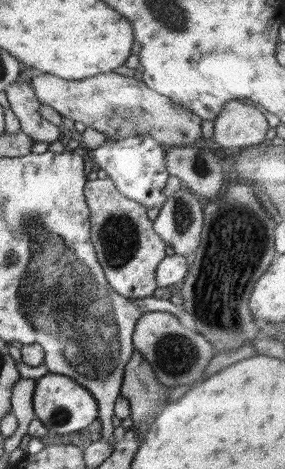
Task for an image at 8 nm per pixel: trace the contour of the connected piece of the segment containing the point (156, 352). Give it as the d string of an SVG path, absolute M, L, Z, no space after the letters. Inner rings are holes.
M167 312L144 313L137 320L132 343L134 350L141 353L157 379L169 390L201 381L206 367L216 354L203 335L185 327L177 317Z

